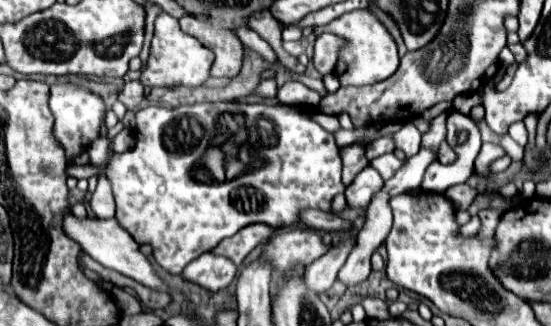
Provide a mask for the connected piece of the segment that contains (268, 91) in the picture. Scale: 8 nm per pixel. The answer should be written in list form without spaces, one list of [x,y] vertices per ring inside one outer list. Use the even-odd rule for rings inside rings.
[[[264,79],[260,85],[258,85],[258,89],[256,89],[256,93],[258,95],[262,95],[262,97],[276,97],[276,79]]]

